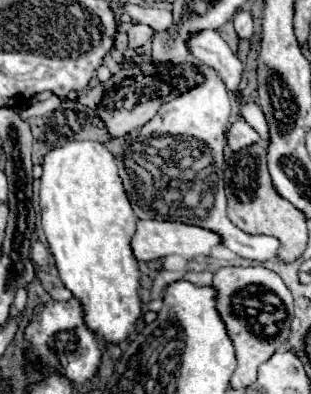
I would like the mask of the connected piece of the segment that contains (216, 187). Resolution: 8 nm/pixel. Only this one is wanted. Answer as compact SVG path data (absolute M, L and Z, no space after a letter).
M198 65L206 81L162 105L152 121L136 131L118 155L118 169L124 181L126 195L140 219L166 219L196 225L220 235L220 241L230 251L254 259L276 259L278 239L268 235L248 235L226 215L224 195L224 131L230 117L230 95L218 73L206 65Z

